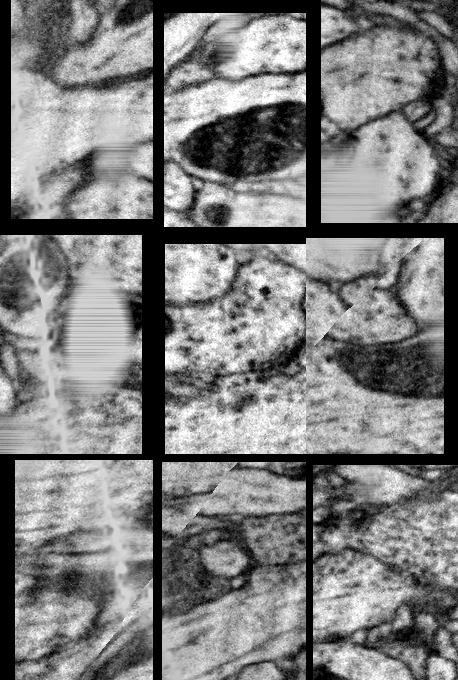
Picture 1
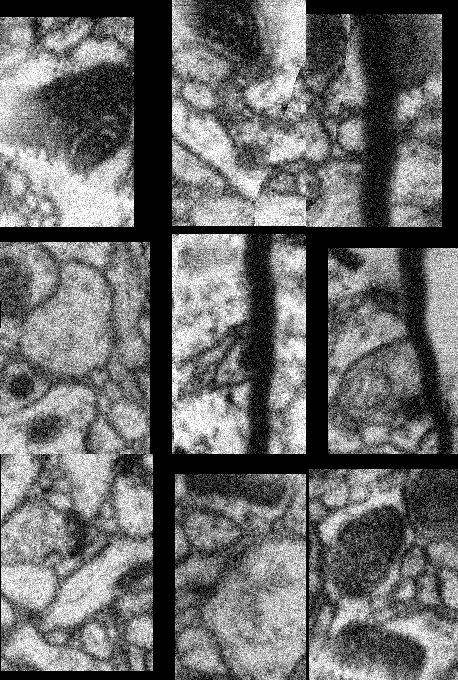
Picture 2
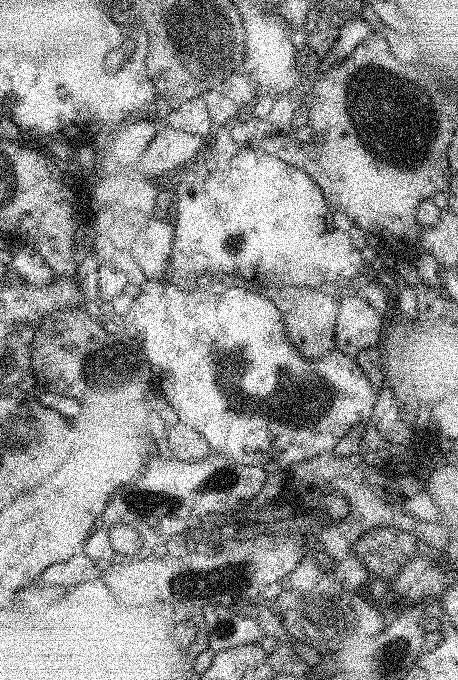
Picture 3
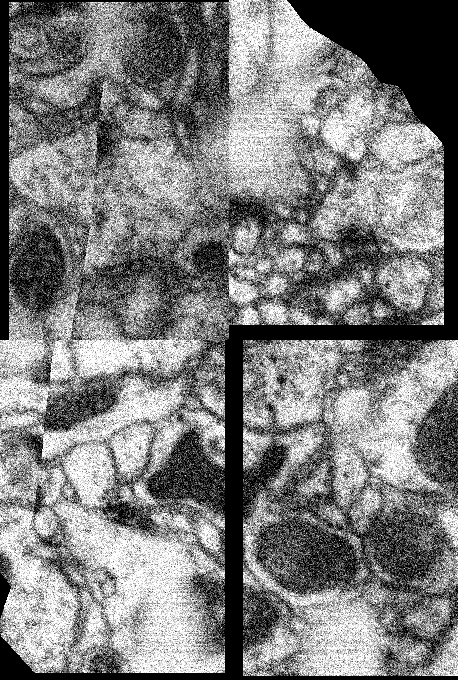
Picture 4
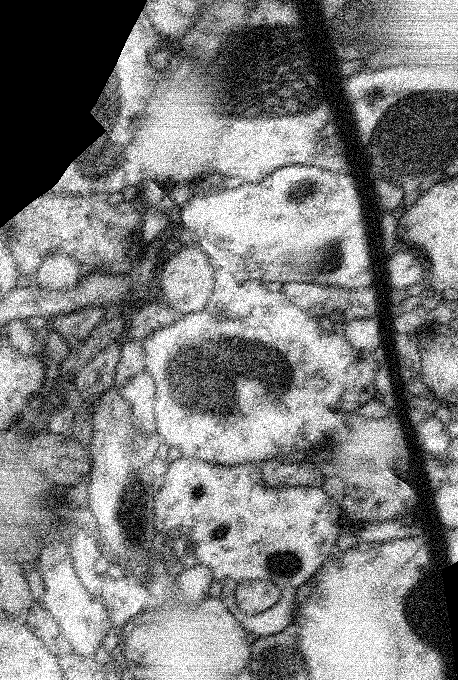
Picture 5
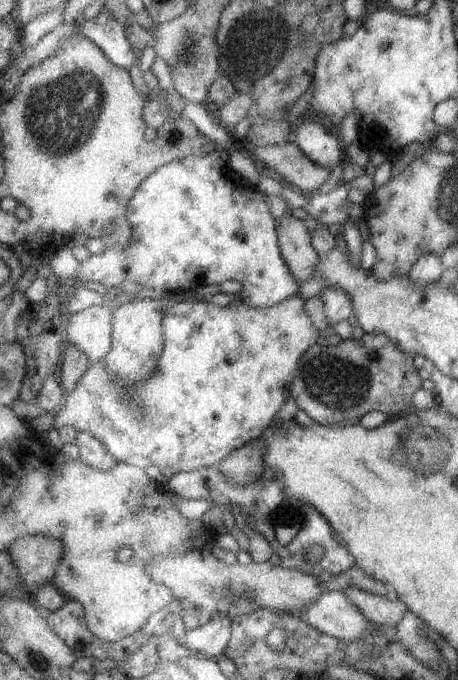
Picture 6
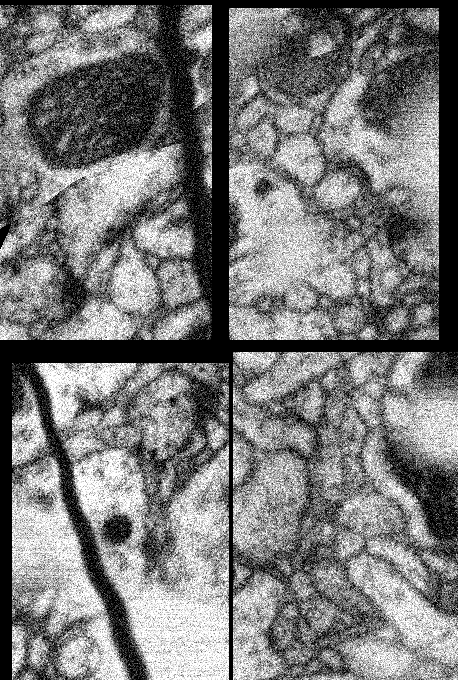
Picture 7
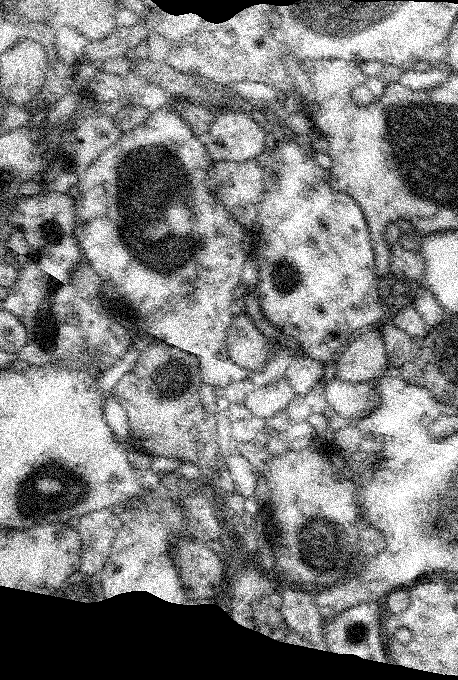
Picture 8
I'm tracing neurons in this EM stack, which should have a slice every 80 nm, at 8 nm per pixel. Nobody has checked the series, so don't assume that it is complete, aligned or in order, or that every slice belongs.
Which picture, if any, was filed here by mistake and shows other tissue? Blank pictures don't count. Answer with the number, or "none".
1

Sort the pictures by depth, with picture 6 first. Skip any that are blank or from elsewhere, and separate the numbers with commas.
6, 3, 8, 5, 7, 2, 4

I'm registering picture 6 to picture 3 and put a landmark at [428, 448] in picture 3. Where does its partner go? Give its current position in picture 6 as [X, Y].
[12, 449]

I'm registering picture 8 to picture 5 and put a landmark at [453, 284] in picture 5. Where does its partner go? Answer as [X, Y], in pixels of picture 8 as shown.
[381, 452]

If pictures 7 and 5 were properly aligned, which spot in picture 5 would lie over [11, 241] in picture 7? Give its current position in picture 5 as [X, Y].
[104, 174]

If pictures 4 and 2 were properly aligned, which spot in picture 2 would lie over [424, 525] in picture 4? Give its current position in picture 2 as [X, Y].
[321, 42]

